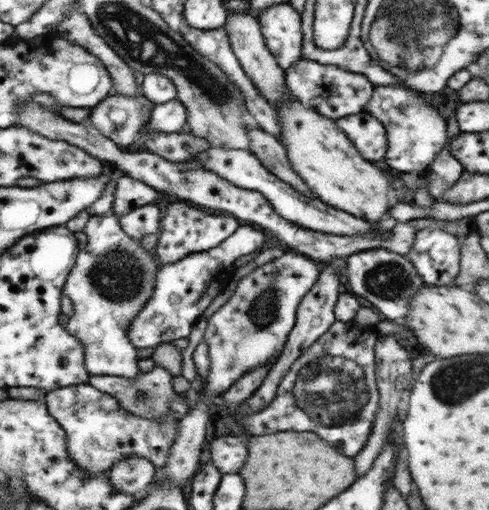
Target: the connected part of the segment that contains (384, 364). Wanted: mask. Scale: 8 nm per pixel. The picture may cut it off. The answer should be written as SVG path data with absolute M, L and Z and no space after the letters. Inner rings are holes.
M385 329L385 334L374 345L374 362L376 362L376 386L379 392L378 410L375 412L372 434L368 435L364 448L353 457L356 466L356 476L361 477L371 467L372 461L379 455L385 438L389 433L391 422L395 418L396 404L402 399L404 392L412 385L410 372L410 350L408 346L398 340L399 336L394 335L389 329Z

